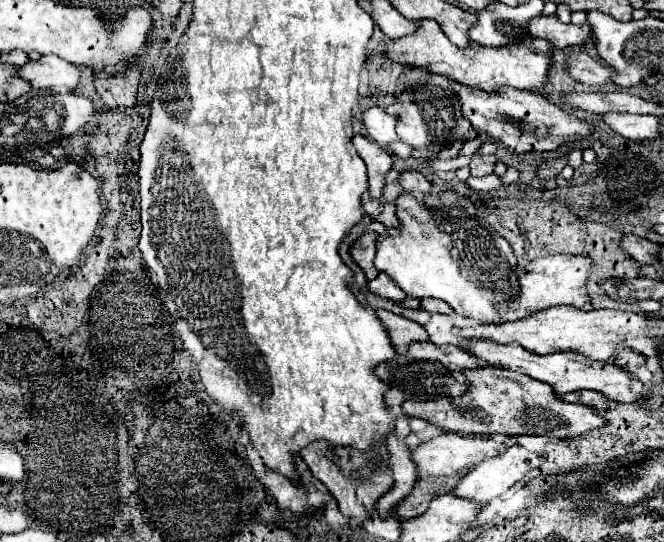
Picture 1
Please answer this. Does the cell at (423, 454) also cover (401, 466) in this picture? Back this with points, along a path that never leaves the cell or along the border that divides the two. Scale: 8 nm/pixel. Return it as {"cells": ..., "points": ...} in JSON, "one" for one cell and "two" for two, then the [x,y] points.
{"cells":"two","points":[[394,517],[392,509],[413,490],[413,486],[417,483],[417,467],[411,460],[410,449]]}

